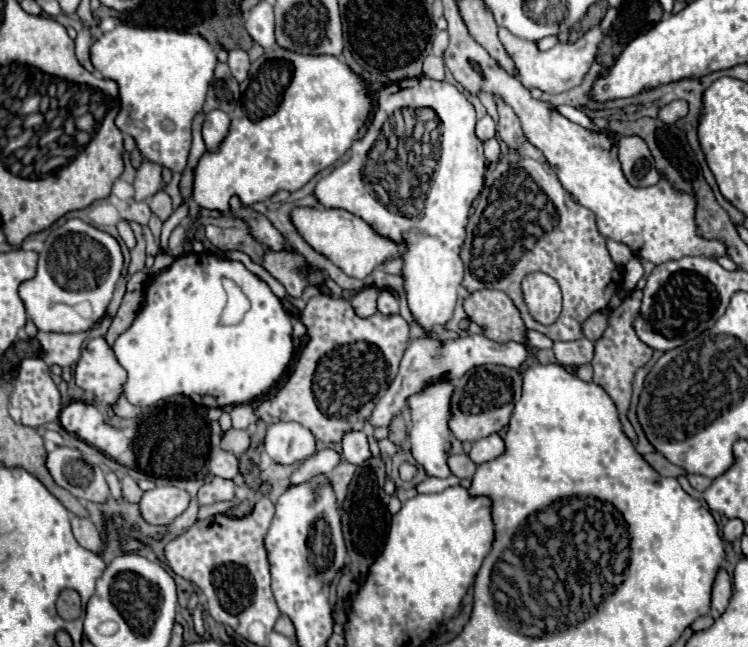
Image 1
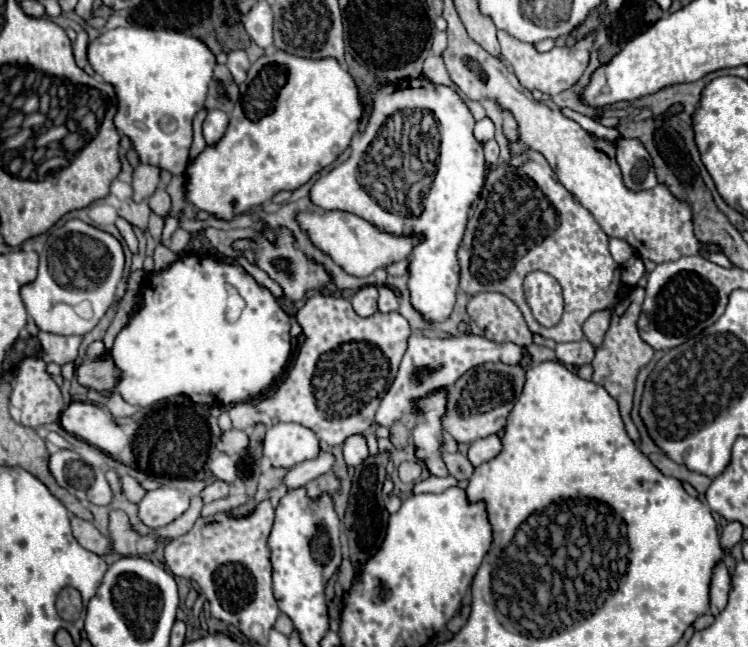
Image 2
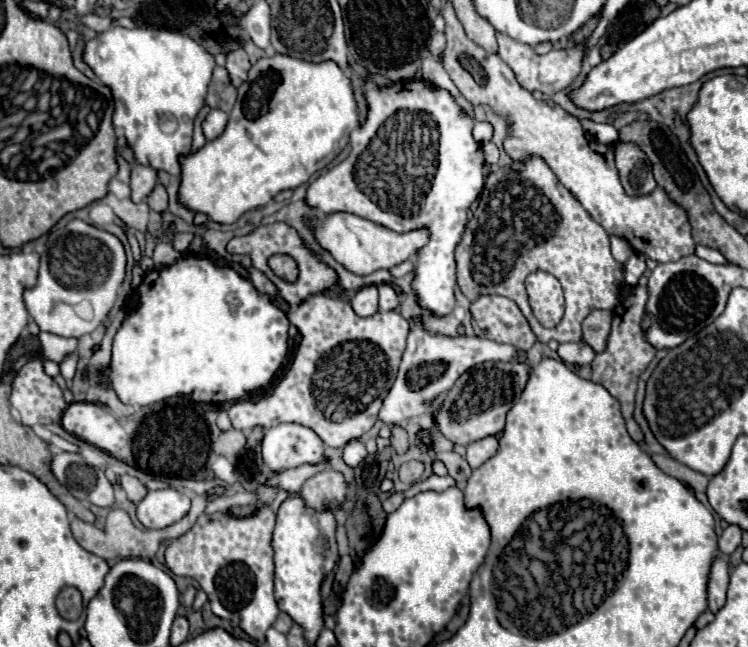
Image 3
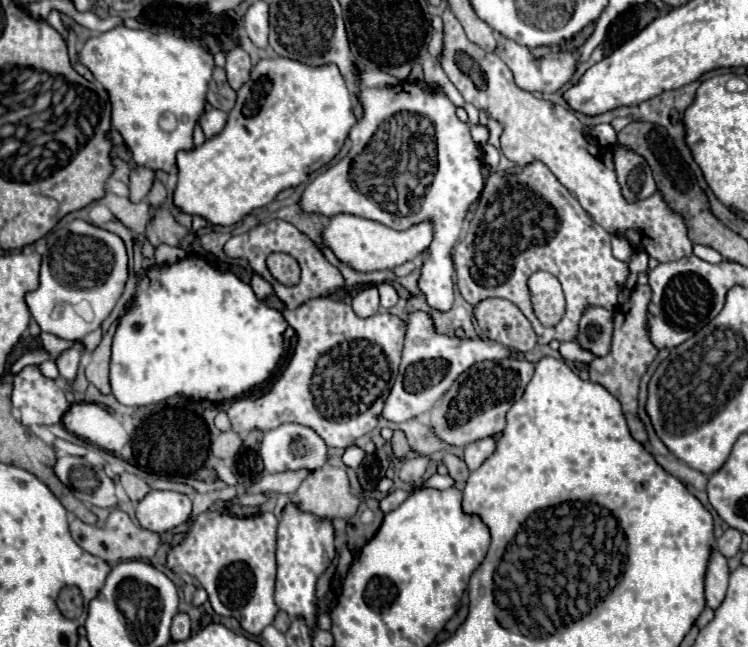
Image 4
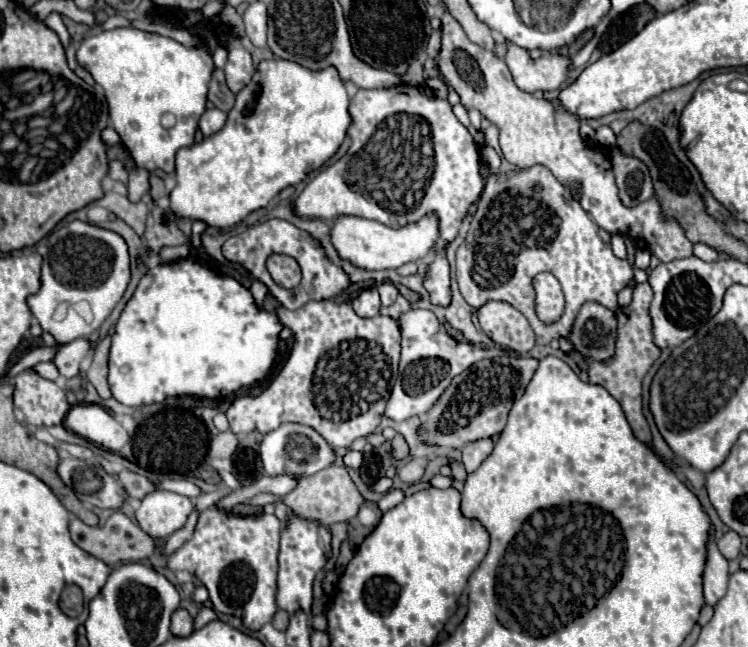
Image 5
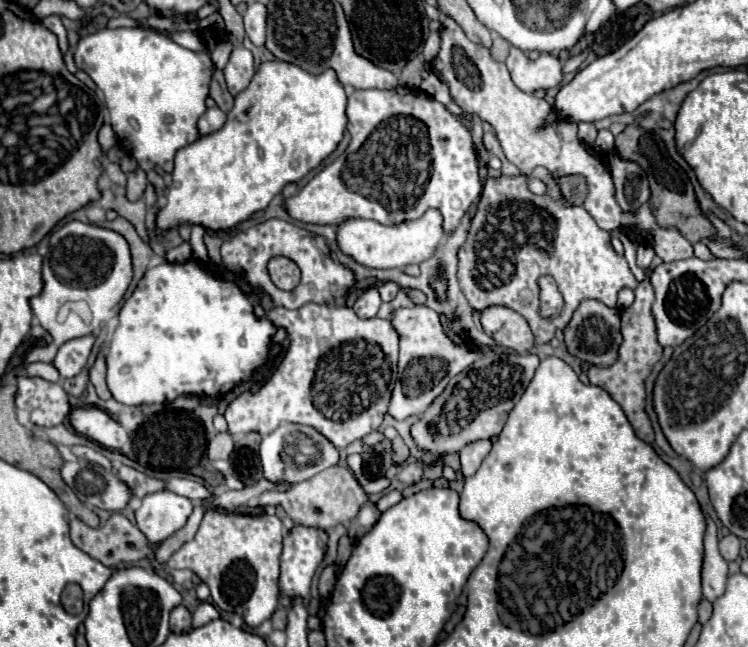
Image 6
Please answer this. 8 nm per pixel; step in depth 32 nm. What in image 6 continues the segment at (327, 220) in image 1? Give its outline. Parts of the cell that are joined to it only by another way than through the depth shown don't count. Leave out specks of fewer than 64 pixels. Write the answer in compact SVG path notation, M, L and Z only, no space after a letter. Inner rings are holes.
M436 208L424 212L416 220L406 220L400 224L384 226L374 220L346 220L338 226L338 246L344 254L352 256L370 268L402 268L408 264L420 264L434 256L440 240L444 238L442 214Z

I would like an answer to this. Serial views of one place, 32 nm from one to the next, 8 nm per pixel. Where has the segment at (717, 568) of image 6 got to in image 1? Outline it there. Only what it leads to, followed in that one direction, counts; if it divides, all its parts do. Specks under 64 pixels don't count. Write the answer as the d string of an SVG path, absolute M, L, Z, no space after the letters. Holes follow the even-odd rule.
M720 568L716 574L716 580L714 580L714 588L712 588L712 612L710 614L714 618L718 618L726 610L730 594L732 594L732 580L730 580L728 572L724 568Z

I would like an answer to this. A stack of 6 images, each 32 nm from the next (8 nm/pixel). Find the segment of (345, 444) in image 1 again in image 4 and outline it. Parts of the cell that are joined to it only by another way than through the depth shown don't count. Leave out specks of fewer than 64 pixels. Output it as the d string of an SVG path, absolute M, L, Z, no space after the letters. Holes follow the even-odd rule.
M350 446L346 452L344 452L344 464L350 466L350 468L358 468L360 462L364 458L364 450L362 448L356 448L356 446Z

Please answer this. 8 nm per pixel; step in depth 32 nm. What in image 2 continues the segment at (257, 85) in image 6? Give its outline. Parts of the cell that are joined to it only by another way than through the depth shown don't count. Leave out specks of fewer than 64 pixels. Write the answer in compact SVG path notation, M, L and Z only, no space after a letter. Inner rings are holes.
M276 50L276 52L270 54L270 56L262 56L262 58L258 58L258 60L252 64L252 68L248 70L246 82L240 84L240 98L238 98L238 102L236 102L232 114L230 114L230 124L228 124L224 136L222 136L218 142L208 144L194 160L188 160L186 170L184 170L184 186L182 186L184 198L186 198L190 204L194 204L198 210L204 210L204 212L208 212L208 214L214 216L214 218L220 218L220 220L228 220L228 222L230 222L230 220L234 220L236 216L244 214L246 210L250 210L250 208L254 208L254 206L262 206L264 202L272 200L272 196L278 194L280 190L296 190L296 188L300 188L300 186L306 184L316 172L320 172L322 168L330 166L330 164L338 158L338 154L342 154L342 152L348 148L354 130L358 130L360 116L362 116L362 104L358 102L356 84L354 84L352 76L350 76L336 60L332 60L332 58L324 58L324 60L304 60L304 58L298 58L298 56L288 56L286 52L280 52L280 50Z

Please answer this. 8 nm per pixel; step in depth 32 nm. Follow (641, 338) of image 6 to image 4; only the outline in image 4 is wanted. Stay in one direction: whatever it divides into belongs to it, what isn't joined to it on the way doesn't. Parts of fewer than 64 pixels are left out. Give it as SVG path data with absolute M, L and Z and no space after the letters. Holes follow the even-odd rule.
M636 284L630 296L630 302L624 306L618 306L614 310L614 338L612 338L612 354L592 360L590 362L590 380L596 384L602 384L616 400L620 400L624 416L628 420L630 432L638 442L648 442L648 432L638 418L638 392L640 392L640 378L646 374L652 360L658 356L658 348L652 344L648 334L648 302L652 298L652 290L648 284Z

